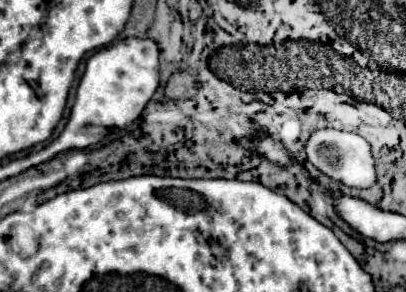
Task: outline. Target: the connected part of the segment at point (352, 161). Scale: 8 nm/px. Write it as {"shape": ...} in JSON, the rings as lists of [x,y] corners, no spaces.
{"shape":[[[320,129],[320,131],[312,133],[312,137],[308,139],[306,153],[308,153],[308,161],[318,171],[322,171],[330,179],[340,181],[352,189],[370,189],[378,181],[376,159],[372,155],[370,143],[356,133],[346,133],[346,131],[336,131],[336,129]]]}

